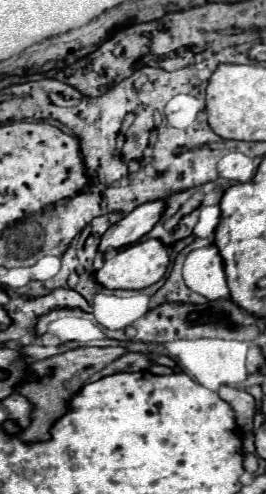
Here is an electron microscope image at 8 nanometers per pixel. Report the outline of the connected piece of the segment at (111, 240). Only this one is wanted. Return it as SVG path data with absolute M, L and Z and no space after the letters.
M164 198L144 202L142 206L134 208L120 222L112 224L106 230L106 234L102 236L102 242L100 242L100 250L106 250L106 248L120 250L124 246L130 246L130 244L138 242L144 234L148 234L154 228L154 224L160 220L164 208L166 208Z

